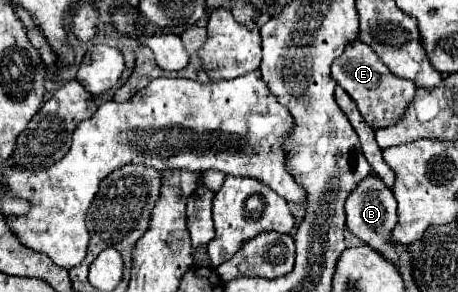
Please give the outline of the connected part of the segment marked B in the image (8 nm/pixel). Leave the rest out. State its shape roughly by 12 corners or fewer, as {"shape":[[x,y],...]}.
{"shape":[[369,174],[345,200],[347,228],[397,264],[393,192]]}

